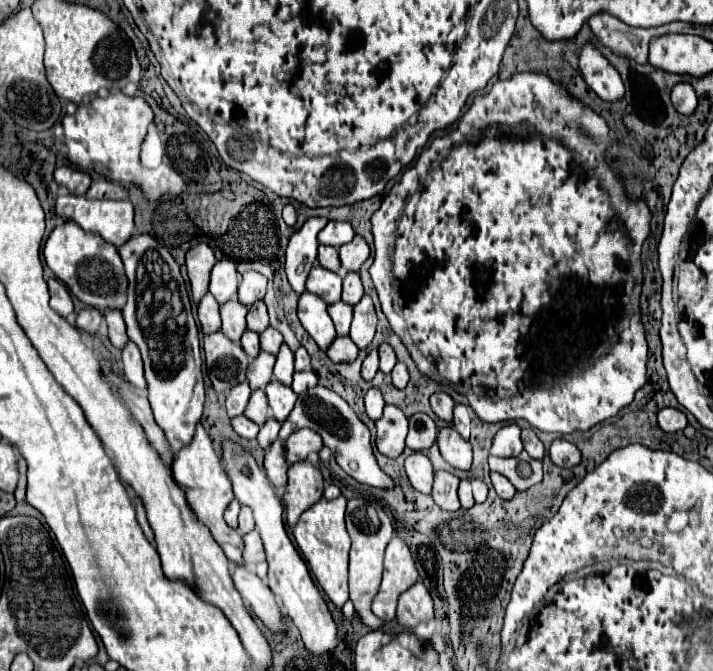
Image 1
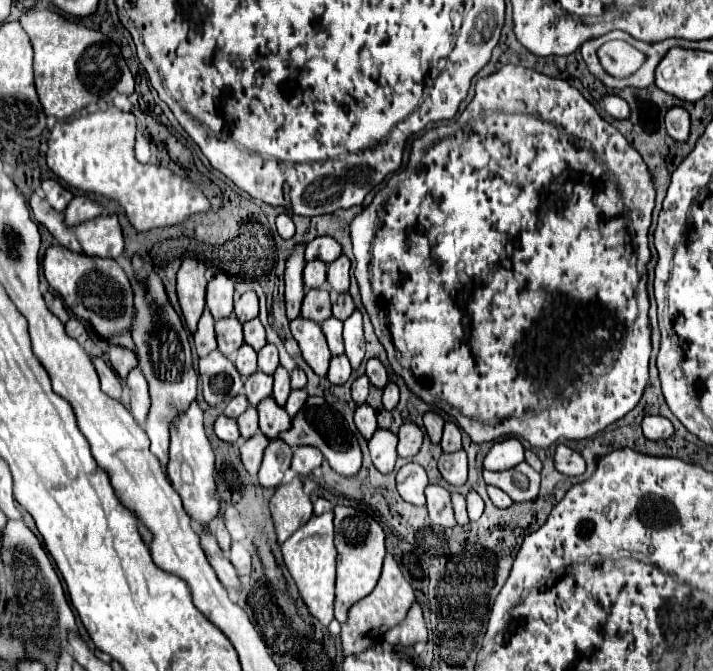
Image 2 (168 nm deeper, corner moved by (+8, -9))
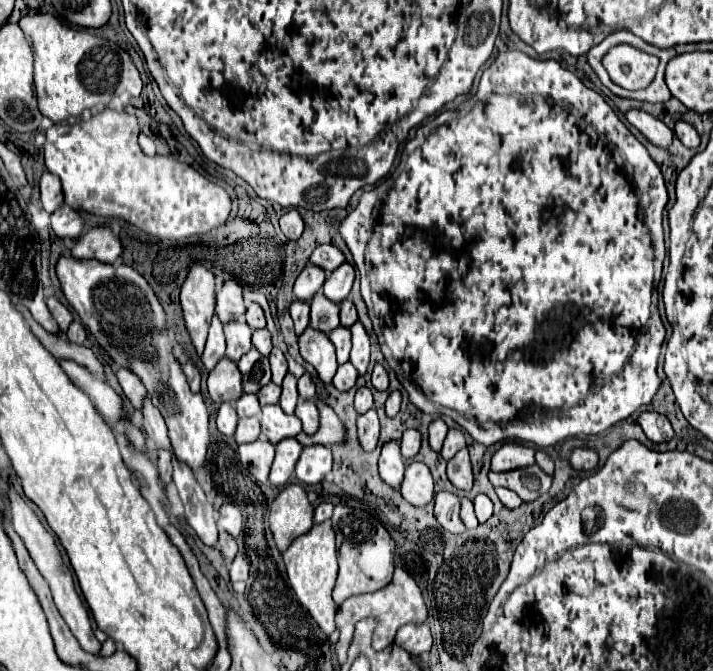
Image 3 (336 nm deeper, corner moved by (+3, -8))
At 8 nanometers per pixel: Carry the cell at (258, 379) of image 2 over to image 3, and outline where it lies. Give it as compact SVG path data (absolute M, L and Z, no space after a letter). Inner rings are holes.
M269 382L267 386L263 386L263 390L257 392L257 398L259 398L261 406L265 406L265 404L277 404L279 396L281 396L281 388L277 384L273 384L273 382Z

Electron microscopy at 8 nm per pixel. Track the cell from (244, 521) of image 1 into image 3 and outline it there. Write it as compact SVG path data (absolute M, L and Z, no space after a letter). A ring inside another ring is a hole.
M223 504L219 508L219 520L217 520L219 530L225 530L233 538L237 538L243 532L243 524L245 524L245 520L243 520L243 514L241 514L241 510L237 506Z

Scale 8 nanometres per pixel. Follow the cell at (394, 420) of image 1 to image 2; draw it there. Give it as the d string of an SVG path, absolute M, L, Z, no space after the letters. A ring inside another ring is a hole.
M376 429L376 433L368 441L372 463L380 473L390 473L394 469L398 457L396 445L398 445L398 437L390 429Z

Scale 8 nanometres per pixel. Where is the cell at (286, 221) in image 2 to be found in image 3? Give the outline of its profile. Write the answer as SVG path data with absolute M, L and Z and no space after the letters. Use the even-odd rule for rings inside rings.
M289 210L279 218L281 230L289 240L299 240L303 234L303 218L299 216L297 210Z

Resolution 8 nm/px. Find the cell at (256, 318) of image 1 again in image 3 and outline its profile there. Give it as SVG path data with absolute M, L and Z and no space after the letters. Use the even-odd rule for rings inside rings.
M267 328L253 332L253 346L255 346L263 356L269 356L269 352L271 352L271 334L269 334Z

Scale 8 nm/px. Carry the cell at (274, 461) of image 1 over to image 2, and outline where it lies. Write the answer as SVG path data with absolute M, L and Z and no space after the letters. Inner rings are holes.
M274 439L270 441L270 445L264 451L264 459L258 471L258 481L262 487L278 487L284 479L286 469L290 467L290 459L292 459L292 449L280 441Z

